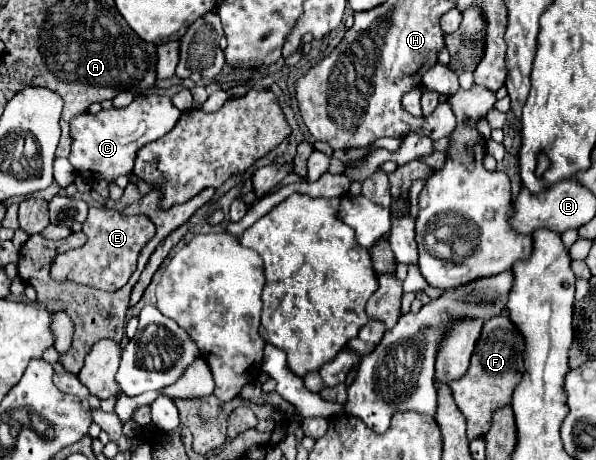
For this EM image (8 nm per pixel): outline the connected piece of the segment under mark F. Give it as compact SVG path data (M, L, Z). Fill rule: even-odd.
M508 313L492 317L484 323L482 335L476 341L476 349L470 361L470 371L466 373L466 377L450 383L454 403L466 417L466 423L468 423L466 435L470 441L490 431L492 415L496 409L510 407L512 393L524 375L524 347L526 347L524 335L512 323Z

